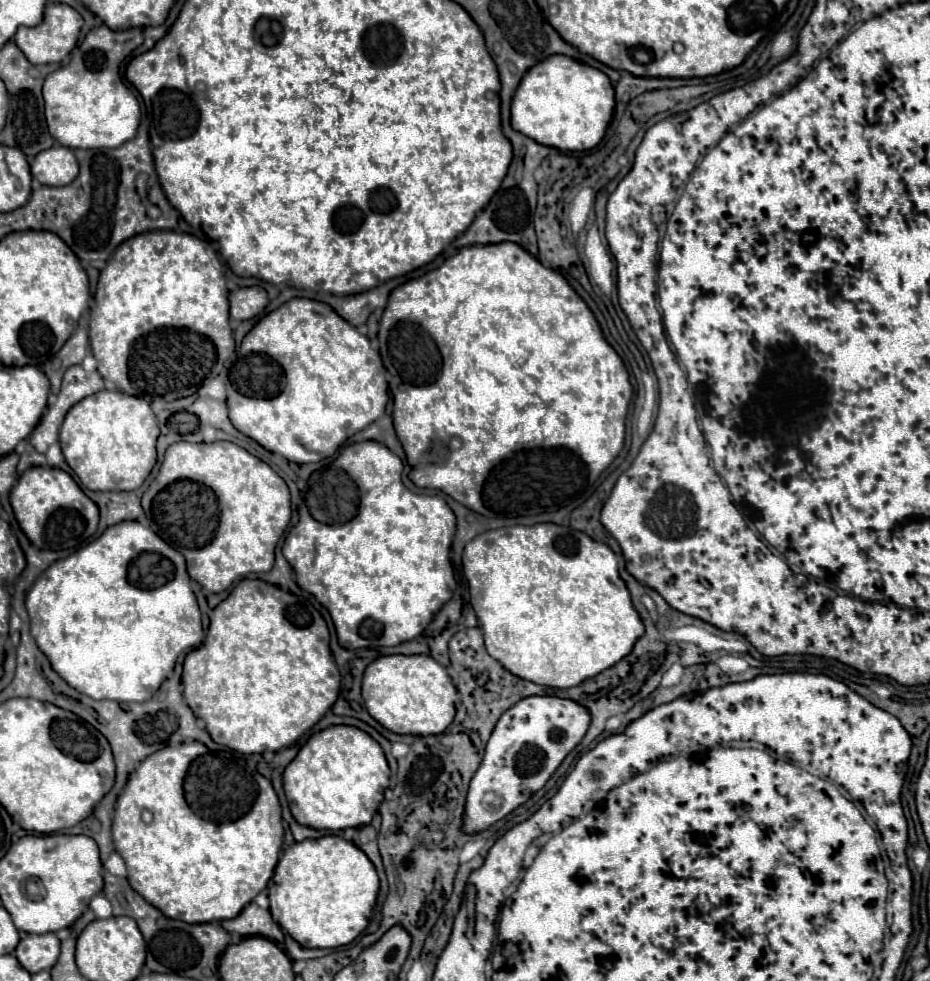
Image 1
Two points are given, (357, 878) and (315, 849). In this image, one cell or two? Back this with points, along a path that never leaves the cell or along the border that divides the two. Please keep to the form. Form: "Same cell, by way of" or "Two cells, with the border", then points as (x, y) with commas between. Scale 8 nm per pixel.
Same cell, by way of (333, 878)

